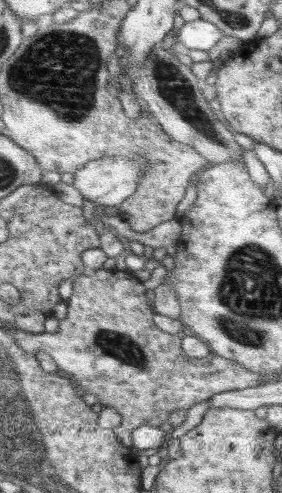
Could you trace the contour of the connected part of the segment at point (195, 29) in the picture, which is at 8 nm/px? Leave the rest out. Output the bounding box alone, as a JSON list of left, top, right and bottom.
[177,18,223,50]

